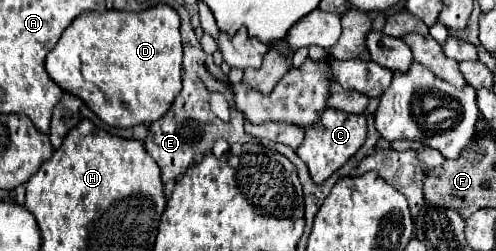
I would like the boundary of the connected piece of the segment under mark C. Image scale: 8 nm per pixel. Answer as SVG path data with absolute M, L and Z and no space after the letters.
M325 109L321 123L307 129L303 145L297 149L297 155L309 167L309 175L315 183L323 183L333 171L345 165L365 143L367 139L367 121L365 115L349 115L337 109Z

